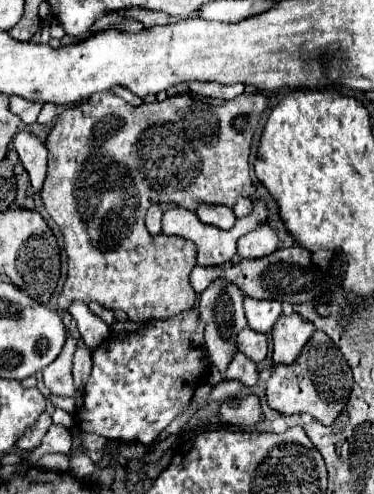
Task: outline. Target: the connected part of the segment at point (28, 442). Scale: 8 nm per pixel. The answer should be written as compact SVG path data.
M43 413L43 415L37 419L37 423L31 427L31 431L25 431L25 433L19 437L17 447L19 447L21 451L33 451L33 449L37 449L37 447L41 445L41 439L43 439L43 435L47 433L49 427L51 427L51 415L49 415L49 413Z

